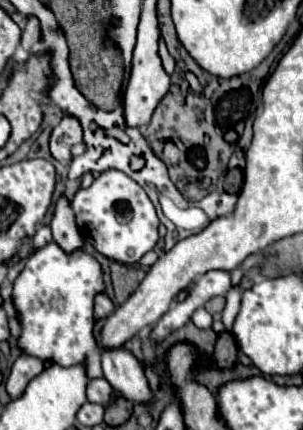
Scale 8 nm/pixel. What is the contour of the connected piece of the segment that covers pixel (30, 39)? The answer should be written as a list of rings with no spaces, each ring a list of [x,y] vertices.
[[[29,16],[27,18],[27,24],[25,24],[25,30],[23,30],[23,36],[21,36],[21,44],[25,50],[31,50],[31,46],[41,38],[41,30],[39,30],[39,20],[35,16]]]

